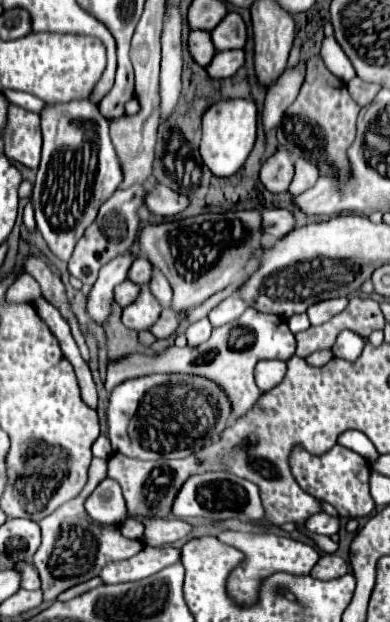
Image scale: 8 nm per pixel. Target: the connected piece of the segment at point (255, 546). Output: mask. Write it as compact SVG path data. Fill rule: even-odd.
M220 531L220 539L230 539L230 545L240 549L246 559L244 565L236 569L236 573L230 575L228 579L228 591L236 601L242 605L250 605L258 597L258 587L260 579L266 575L272 575L276 571L286 571L286 573L310 573L316 561L320 559L320 553L309 544L296 539L290 539L289 536L268 533L268 535L248 535L248 533L236 533L236 531Z

